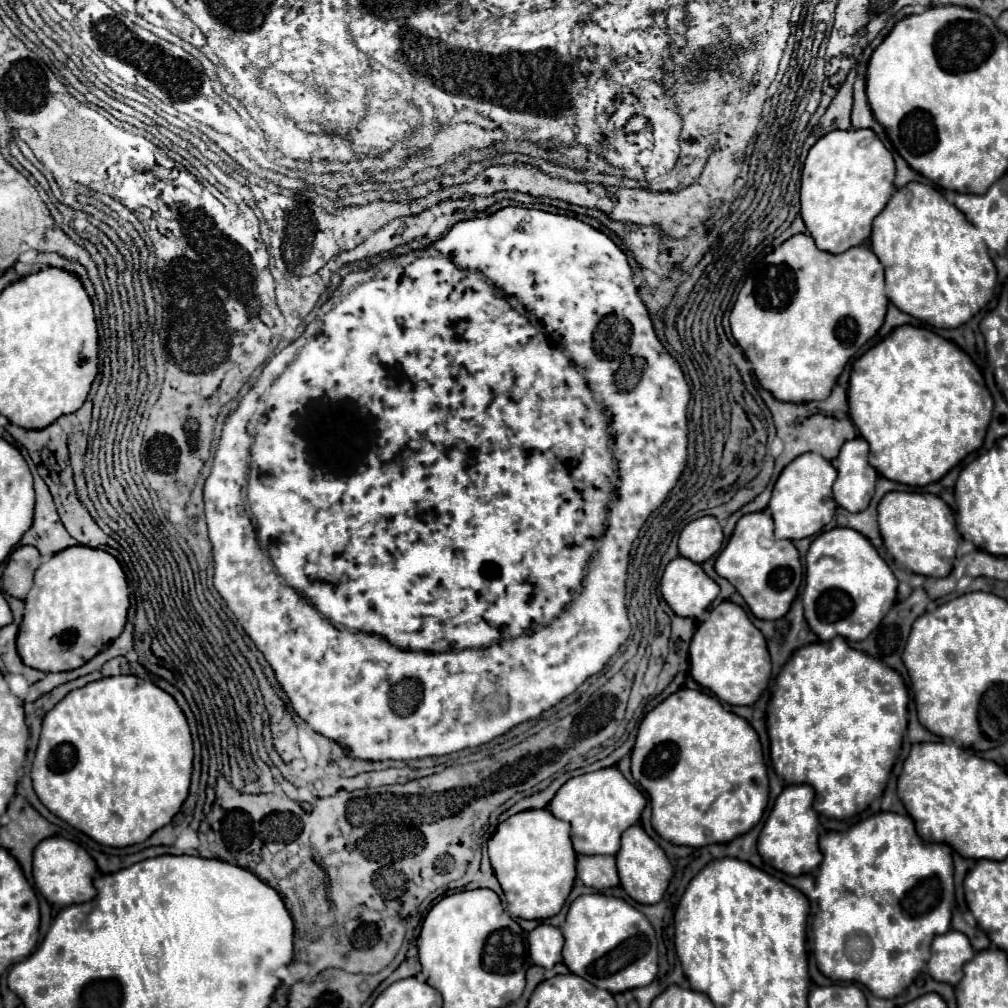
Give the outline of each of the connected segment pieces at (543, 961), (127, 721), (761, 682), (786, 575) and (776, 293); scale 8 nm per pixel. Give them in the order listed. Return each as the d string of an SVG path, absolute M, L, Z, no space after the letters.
M538 924L528 934L528 946L530 946L530 958L534 964L542 968L552 968L562 960L562 946L564 936L560 928L550 924Z
M110 676L72 690L44 716L30 776L34 792L52 814L102 846L124 848L144 842L176 816L188 796L192 758L186 716L166 690L138 676Z
M724 600L698 624L690 642L690 674L726 704L746 706L760 698L770 678L770 656L762 632L738 604Z
M770 512L744 514L734 528L726 548L716 558L718 576L726 578L746 600L750 612L762 620L782 618L798 594L802 582L800 554L792 540L778 540L774 536L774 522Z
M794 234L792 238L788 238L784 244L780 244L774 252L770 252L764 258L764 264L760 264L758 272L754 276L750 276L740 294L738 300L730 312L730 326L732 326L732 336L736 338L738 346L742 348L744 356L752 362L754 366L754 374L758 378L758 382L768 388L772 392L772 396L776 396L778 400L796 400L796 402L804 402L804 400L824 400L824 396L828 396L828 392L832 390L832 386L836 384L836 378L840 376L840 372L844 370L846 362L878 332L878 328L884 322L886 316L886 306L888 306L888 298L884 294L884 268L878 262L876 254L866 248L866 246L854 246L842 254L830 254L824 252L816 246L814 238L810 234Z

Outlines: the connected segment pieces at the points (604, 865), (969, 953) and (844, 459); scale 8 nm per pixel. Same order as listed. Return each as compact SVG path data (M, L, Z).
M578 856L576 870L578 878L596 890L612 888L620 882L614 856Z
M948 930L946 934L936 936L932 942L932 956L928 960L930 976L938 982L948 982L956 986L962 976L962 966L974 956L970 940L958 932Z
M860 436L844 442L834 460L838 478L834 482L834 500L848 512L862 512L874 496L878 472L868 464L868 442Z

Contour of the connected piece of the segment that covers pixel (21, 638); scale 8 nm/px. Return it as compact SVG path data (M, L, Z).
M70 546L40 564L16 638L22 662L40 672L76 670L120 636L128 614L128 584L118 560L96 548Z

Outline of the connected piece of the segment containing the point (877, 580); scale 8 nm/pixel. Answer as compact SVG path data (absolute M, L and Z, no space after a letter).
M832 528L818 534L810 544L802 604L808 626L820 640L836 636L864 640L896 602L896 588L896 576L864 534L852 528Z

